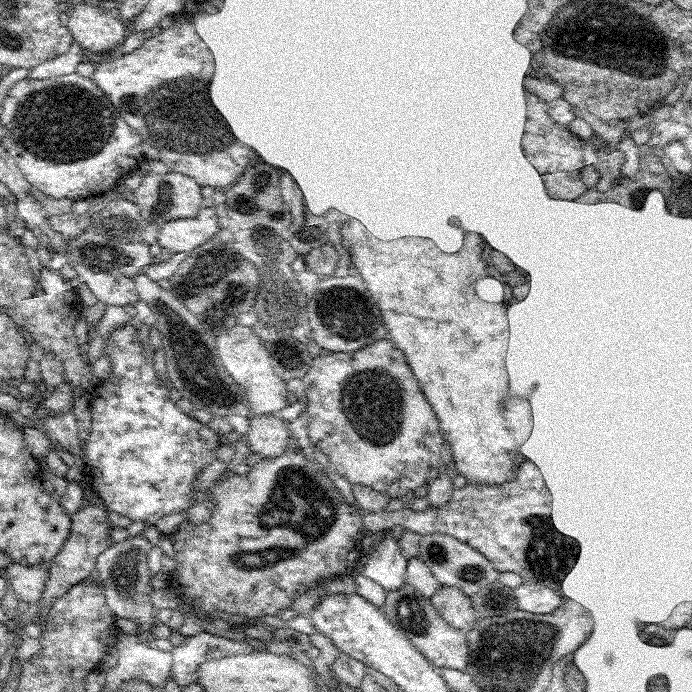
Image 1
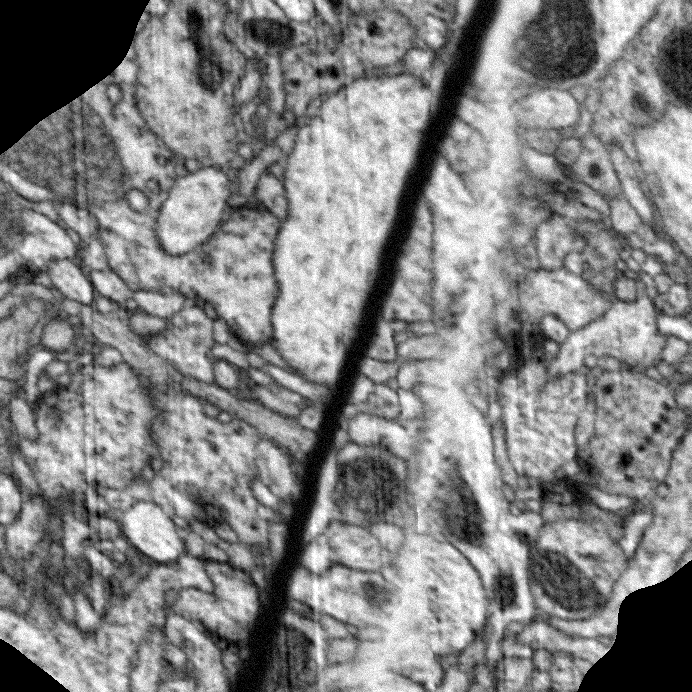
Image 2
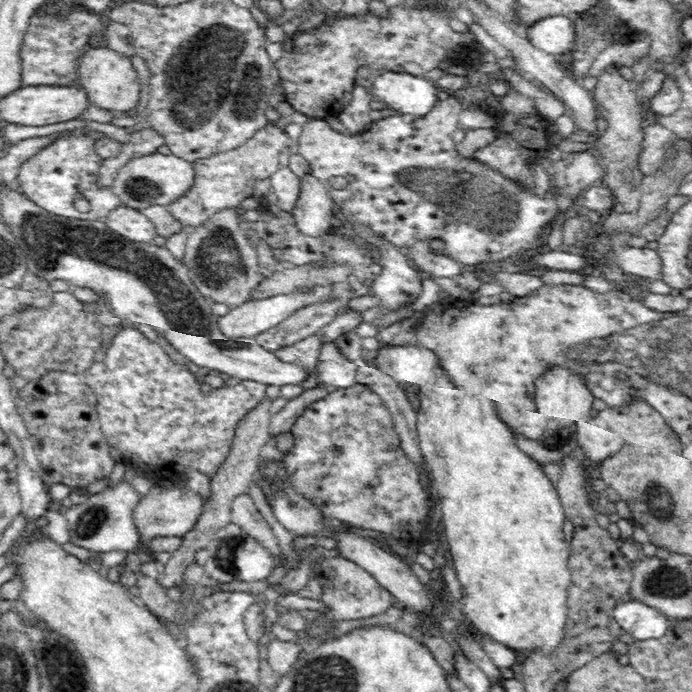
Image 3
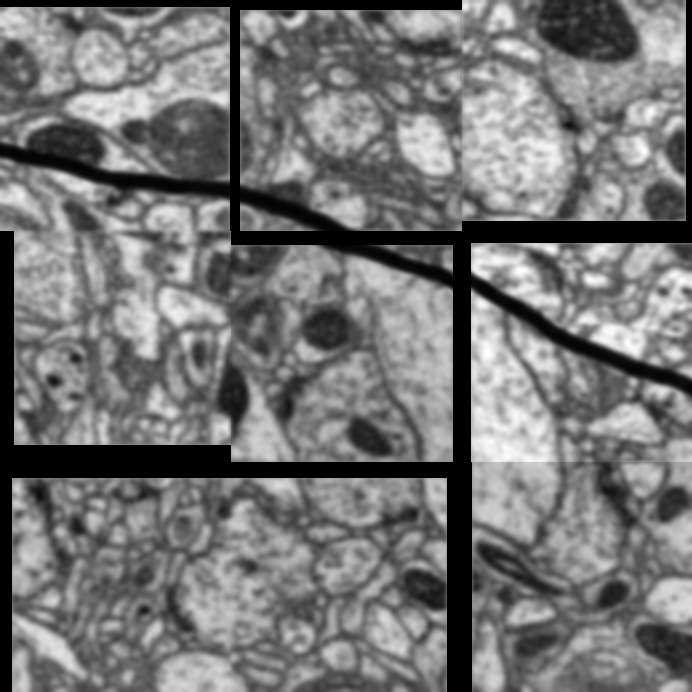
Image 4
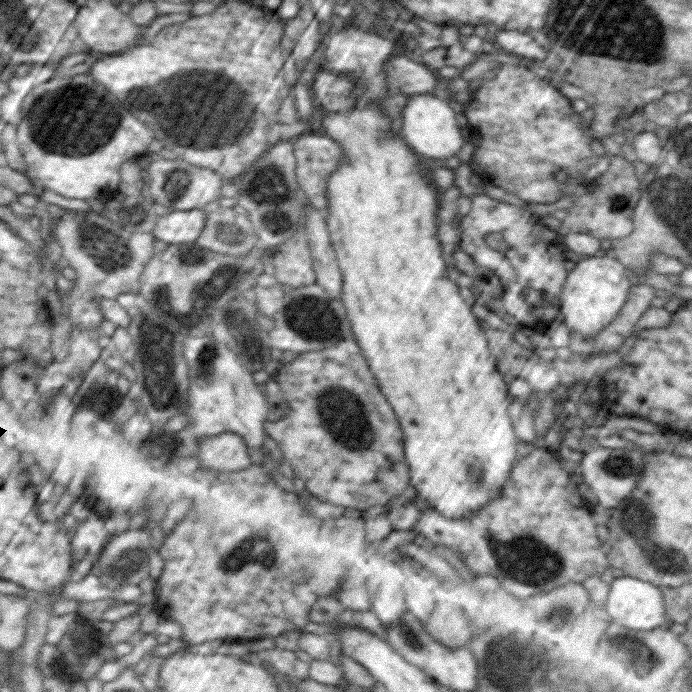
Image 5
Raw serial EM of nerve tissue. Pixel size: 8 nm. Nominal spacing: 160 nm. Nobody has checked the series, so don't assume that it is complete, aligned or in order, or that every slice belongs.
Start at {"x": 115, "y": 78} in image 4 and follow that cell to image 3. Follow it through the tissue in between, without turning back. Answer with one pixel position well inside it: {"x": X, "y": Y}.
{"x": 109, "y": 77}

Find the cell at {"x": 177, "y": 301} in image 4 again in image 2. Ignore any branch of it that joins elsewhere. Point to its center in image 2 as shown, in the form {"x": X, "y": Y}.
{"x": 365, "y": 429}

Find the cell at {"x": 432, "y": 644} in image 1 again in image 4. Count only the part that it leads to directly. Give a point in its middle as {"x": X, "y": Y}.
{"x": 487, "y": 670}

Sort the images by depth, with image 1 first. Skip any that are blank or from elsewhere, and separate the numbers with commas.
1, 5, 4, 2, 3

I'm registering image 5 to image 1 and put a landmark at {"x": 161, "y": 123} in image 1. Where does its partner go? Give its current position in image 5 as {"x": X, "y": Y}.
{"x": 170, "y": 113}

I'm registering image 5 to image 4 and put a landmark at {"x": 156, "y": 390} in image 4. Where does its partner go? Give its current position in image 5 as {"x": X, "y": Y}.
{"x": 116, "y": 410}

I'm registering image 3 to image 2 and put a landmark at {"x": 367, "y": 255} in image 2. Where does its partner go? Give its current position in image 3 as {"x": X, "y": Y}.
{"x": 449, "y": 455}

